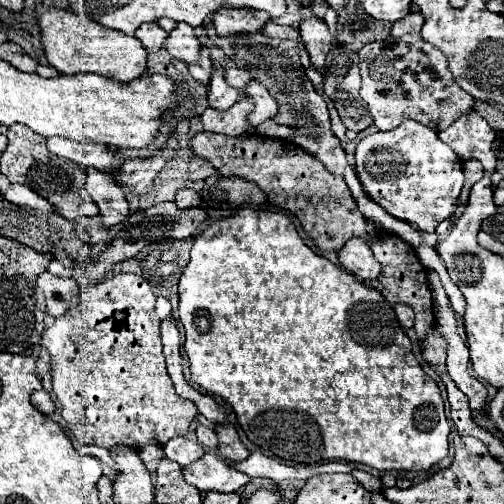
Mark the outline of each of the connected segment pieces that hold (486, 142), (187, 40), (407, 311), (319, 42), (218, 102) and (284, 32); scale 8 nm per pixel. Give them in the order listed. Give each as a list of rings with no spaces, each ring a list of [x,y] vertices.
[[[469,112],[457,118],[447,130],[439,132],[439,138],[451,146],[451,150],[465,162],[465,160],[479,160],[487,172],[495,170],[495,154],[493,154],[493,140],[497,134],[491,126],[481,118],[477,112]]]
[[[177,22],[177,26],[165,38],[165,48],[171,56],[189,64],[189,62],[197,62],[201,42],[197,38],[197,32],[189,24]]]
[[[397,304],[395,306],[395,314],[397,314],[397,320],[403,328],[411,328],[413,326],[413,310],[411,306],[405,306],[405,304]]]
[[[305,10],[305,18],[299,26],[301,40],[305,44],[305,50],[311,56],[311,64],[323,74],[325,68],[325,56],[331,50],[331,34],[327,30],[327,24],[319,18],[315,18],[309,10]]]
[[[223,68],[213,70],[213,76],[211,76],[211,82],[209,82],[207,102],[209,102],[209,108],[213,108],[217,112],[225,112],[235,102],[239,102],[239,90],[227,86],[227,82],[223,78]]]
[[[271,20],[261,28],[261,32],[265,36],[269,36],[269,38],[299,38],[299,32],[295,28],[291,28],[291,26],[279,26],[279,24],[271,22]]]

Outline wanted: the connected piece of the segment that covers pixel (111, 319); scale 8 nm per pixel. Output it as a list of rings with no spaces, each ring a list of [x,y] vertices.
[[[119,274],[87,286],[81,292],[79,304],[45,328],[41,344],[51,352],[55,364],[53,392],[63,406],[63,420],[81,444],[97,444],[103,448],[125,444],[135,450],[149,444],[165,446],[171,438],[183,436],[197,416],[197,408],[189,400],[177,396],[169,380],[161,352],[159,320],[153,308],[155,294],[151,292],[149,282],[137,274]]]

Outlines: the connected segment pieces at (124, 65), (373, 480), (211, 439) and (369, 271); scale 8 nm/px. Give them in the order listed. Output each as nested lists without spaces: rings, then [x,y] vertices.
[[[43,2],[35,6],[35,14],[41,28],[41,44],[45,50],[45,58],[53,68],[57,68],[57,72],[61,74],[95,72],[117,82],[131,82],[143,76],[147,52],[137,38],[127,36],[119,30],[105,28],[85,16],[75,14],[73,10],[45,6]]]
[[[351,470],[351,474],[361,482],[361,486],[365,488],[365,490],[369,490],[369,492],[381,492],[381,480],[379,480],[379,476],[373,476],[373,474],[369,474],[369,472],[363,472],[363,470]]]
[[[197,424],[195,434],[197,434],[197,440],[199,440],[207,450],[215,450],[215,448],[217,448],[217,434],[215,434],[211,428],[207,428],[207,426],[203,426],[203,424]]]
[[[357,238],[349,240],[343,246],[343,250],[339,252],[339,262],[349,274],[357,276],[361,282],[377,280],[377,276],[381,274],[381,264],[373,258],[371,248]]]

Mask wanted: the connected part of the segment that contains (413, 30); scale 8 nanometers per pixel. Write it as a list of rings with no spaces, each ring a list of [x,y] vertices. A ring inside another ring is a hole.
[[[409,12],[403,20],[397,20],[393,22],[393,28],[391,28],[391,36],[393,38],[399,38],[403,34],[419,34],[423,26],[423,16],[419,12]]]

